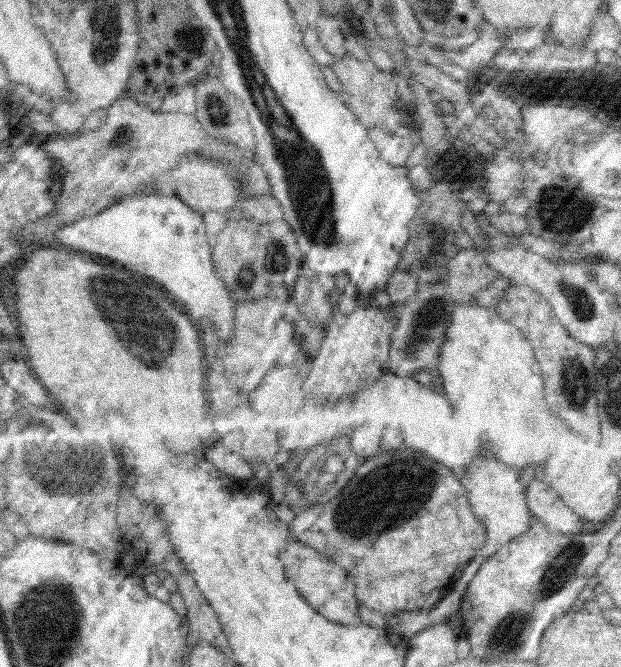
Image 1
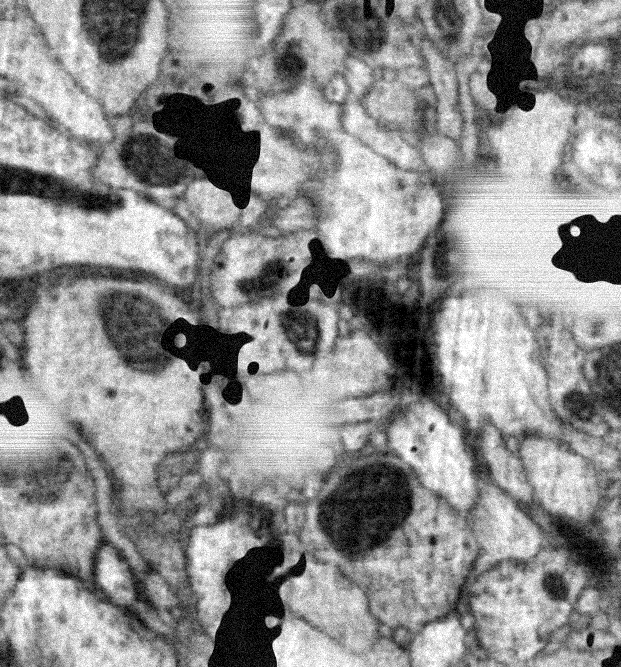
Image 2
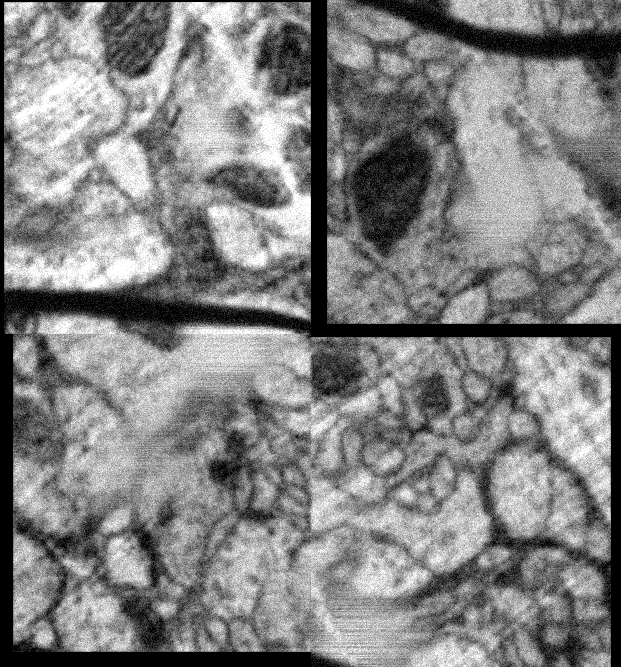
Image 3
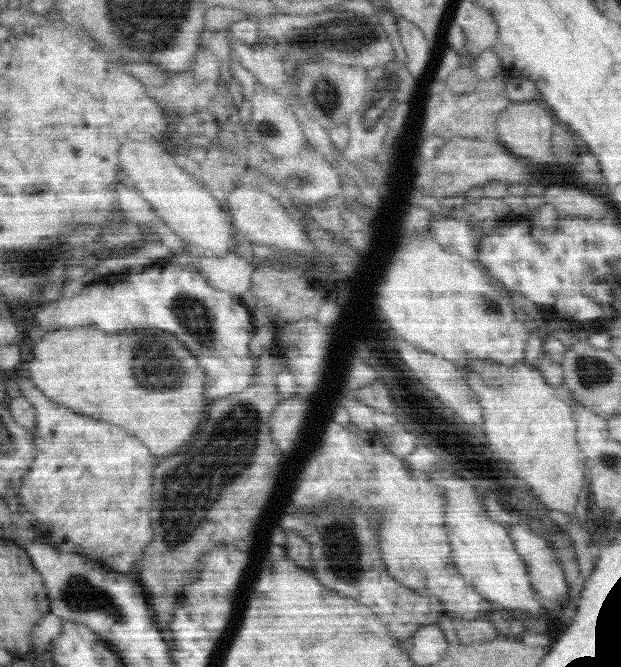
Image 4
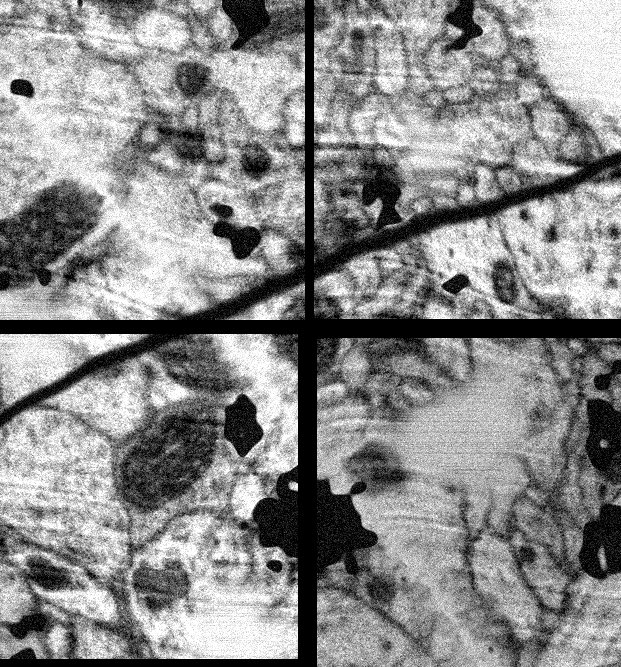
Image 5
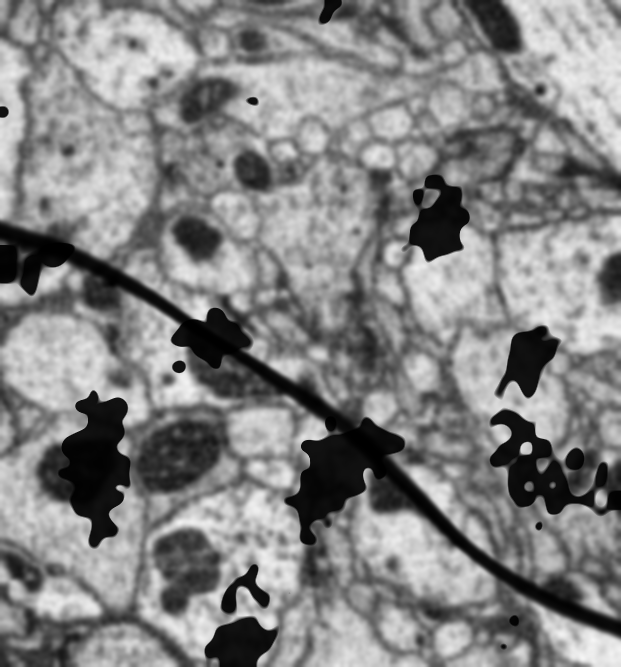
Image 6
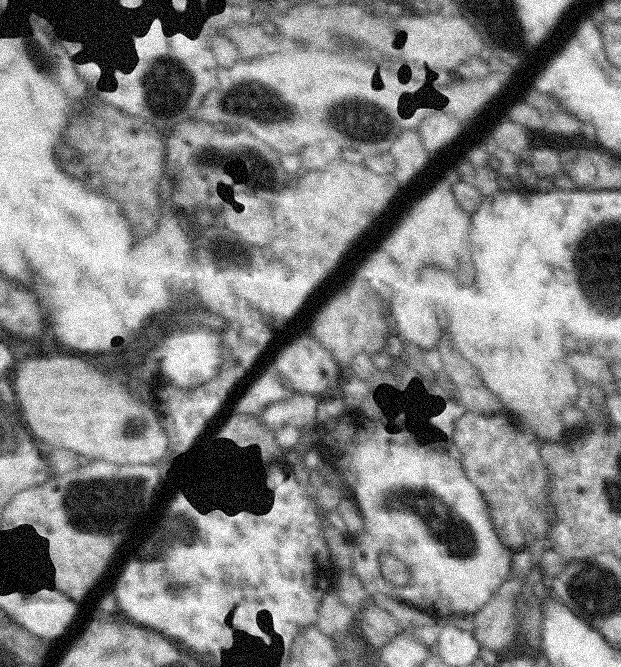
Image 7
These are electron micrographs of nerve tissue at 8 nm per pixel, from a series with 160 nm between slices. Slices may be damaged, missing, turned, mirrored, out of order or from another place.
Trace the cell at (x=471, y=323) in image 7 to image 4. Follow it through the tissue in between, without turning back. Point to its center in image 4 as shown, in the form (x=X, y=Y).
(x=531, y=428)

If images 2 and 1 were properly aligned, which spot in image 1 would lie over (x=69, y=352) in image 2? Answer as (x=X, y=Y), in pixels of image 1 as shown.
(x=65, y=344)

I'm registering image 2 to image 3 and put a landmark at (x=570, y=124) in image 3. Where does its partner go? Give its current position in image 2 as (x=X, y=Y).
(x=561, y=494)

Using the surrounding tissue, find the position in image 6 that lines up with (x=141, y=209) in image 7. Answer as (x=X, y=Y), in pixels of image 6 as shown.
(x=131, y=216)

